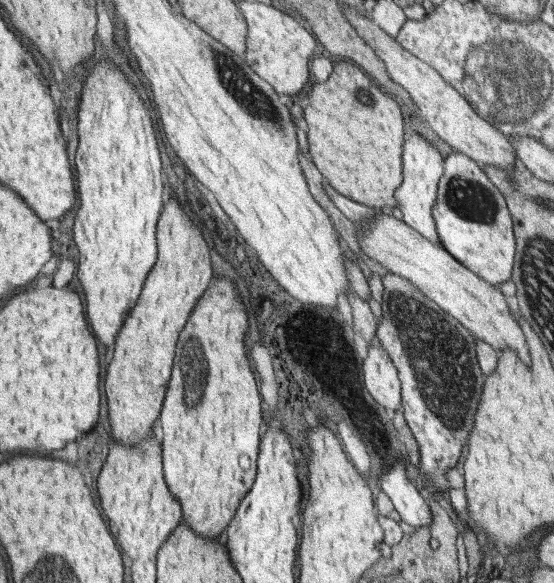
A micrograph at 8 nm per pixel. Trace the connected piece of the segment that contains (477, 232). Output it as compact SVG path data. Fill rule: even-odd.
M451 153L445 160L443 175L438 184L438 194L433 206L433 219L437 227L440 244L453 258L460 261L481 279L495 286L500 286L512 277L513 260L515 260L515 235L513 221L507 201L501 191L486 176L483 166L461 153Z

